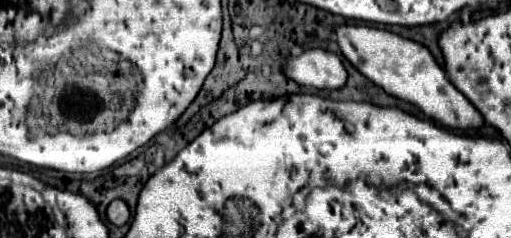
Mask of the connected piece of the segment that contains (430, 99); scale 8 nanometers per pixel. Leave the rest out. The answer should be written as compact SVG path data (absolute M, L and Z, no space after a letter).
M365 25L337 27L337 43L343 55L361 75L385 89L385 93L419 107L439 125L459 131L477 131L483 127L483 115L469 103L469 99L465 99L465 95L461 95L461 91L453 87L445 71L437 65L433 55L423 45L391 31L381 31Z

